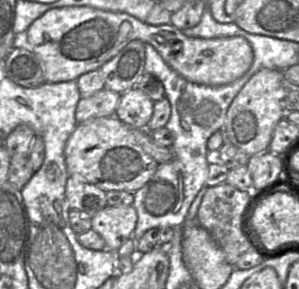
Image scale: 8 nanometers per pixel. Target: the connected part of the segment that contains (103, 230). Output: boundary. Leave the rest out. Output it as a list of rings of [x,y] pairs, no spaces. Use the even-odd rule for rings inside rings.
[[[107,205],[91,219],[91,228],[105,241],[106,248],[118,250],[132,234],[137,223],[137,212],[133,205]]]

